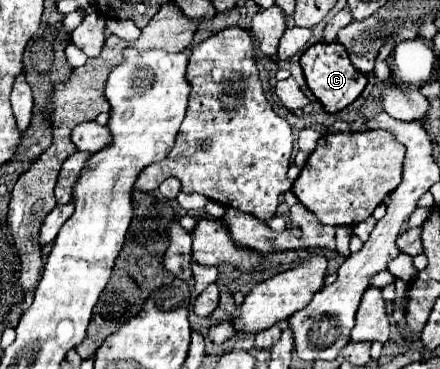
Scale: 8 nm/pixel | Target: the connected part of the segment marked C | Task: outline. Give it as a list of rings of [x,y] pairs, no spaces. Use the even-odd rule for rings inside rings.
[[[318,42],[318,44],[310,46],[302,54],[300,64],[302,64],[304,76],[306,76],[308,88],[312,90],[316,100],[324,106],[324,110],[330,112],[330,114],[334,114],[338,110],[344,110],[348,104],[352,104],[362,94],[362,90],[366,86],[366,76],[352,66],[346,50],[338,42],[332,42],[332,44]]]

